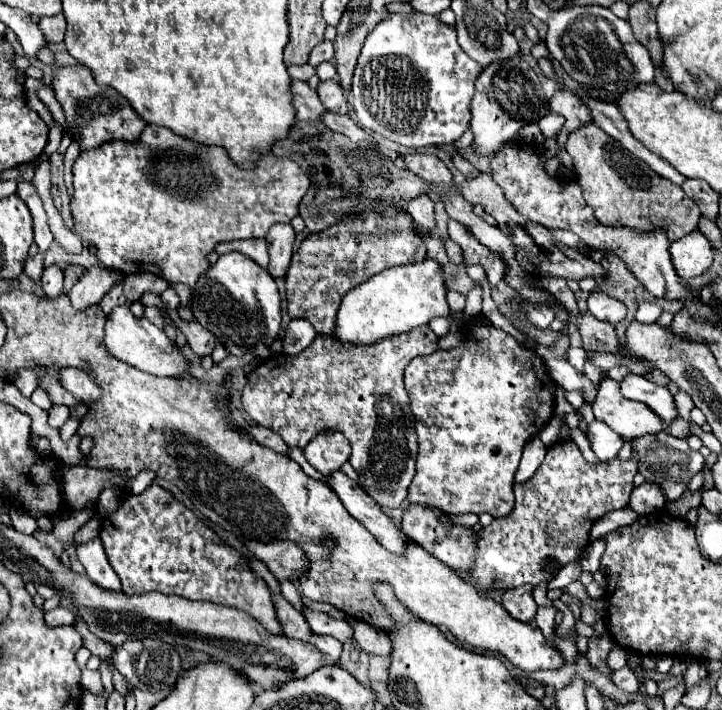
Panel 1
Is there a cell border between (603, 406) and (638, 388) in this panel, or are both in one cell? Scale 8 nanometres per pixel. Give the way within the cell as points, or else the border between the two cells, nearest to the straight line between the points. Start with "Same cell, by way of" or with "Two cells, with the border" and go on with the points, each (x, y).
Two cells, with the border (620, 382), (622, 394), (627, 399), (642, 401), (643, 403), (646, 403), (652, 409), (652, 412), (655, 412), (663, 420), (664, 426), (666, 428)

